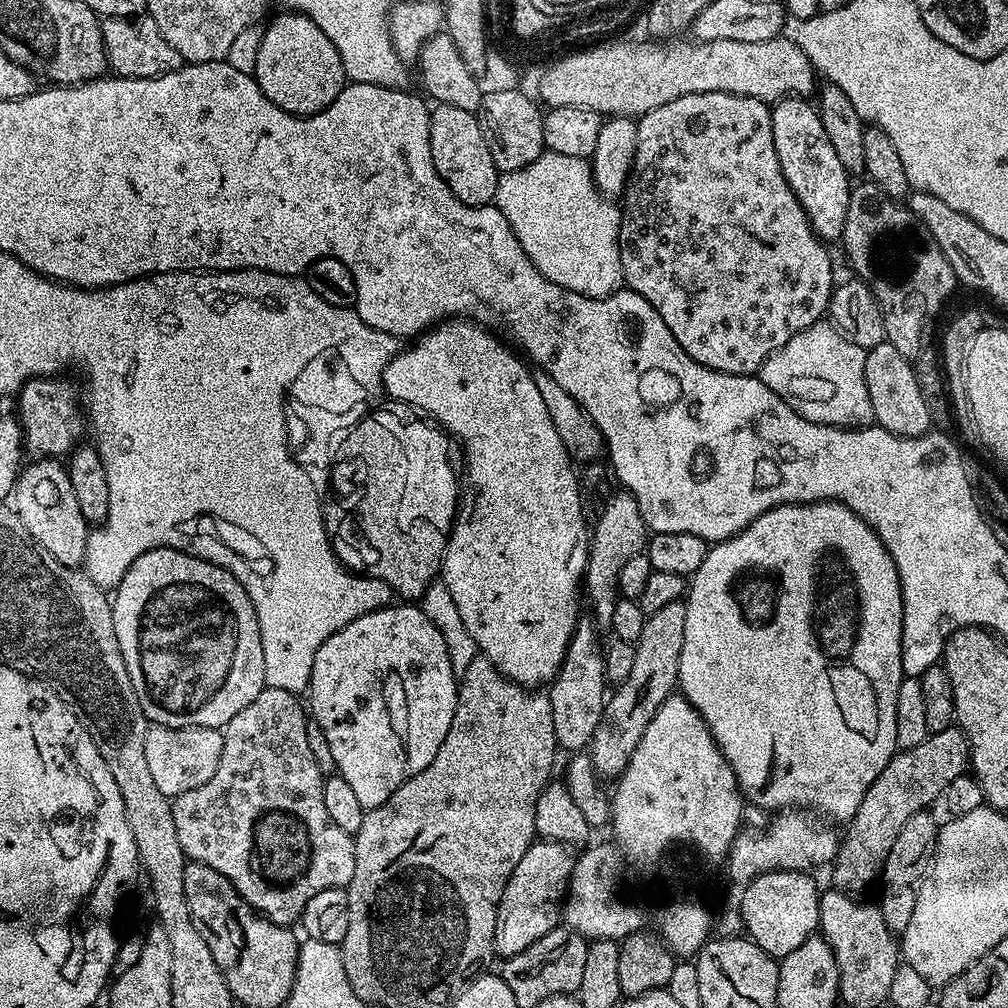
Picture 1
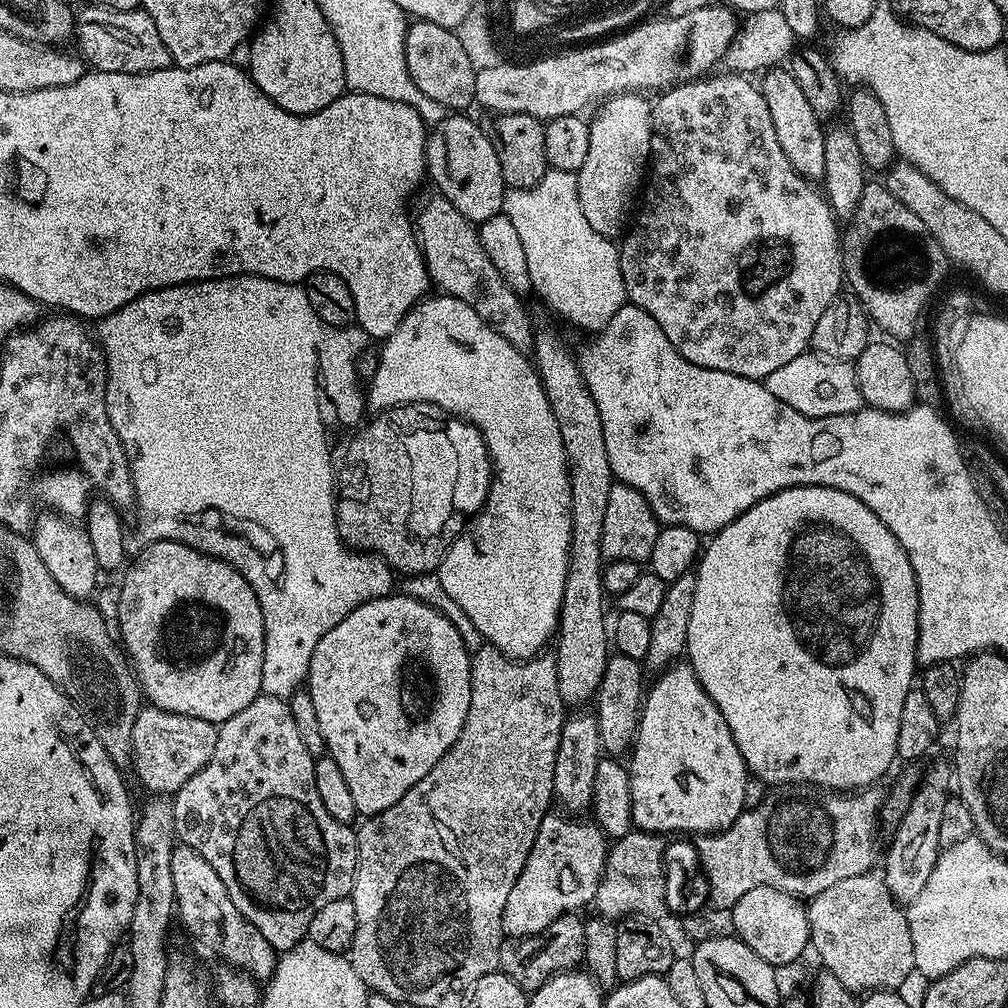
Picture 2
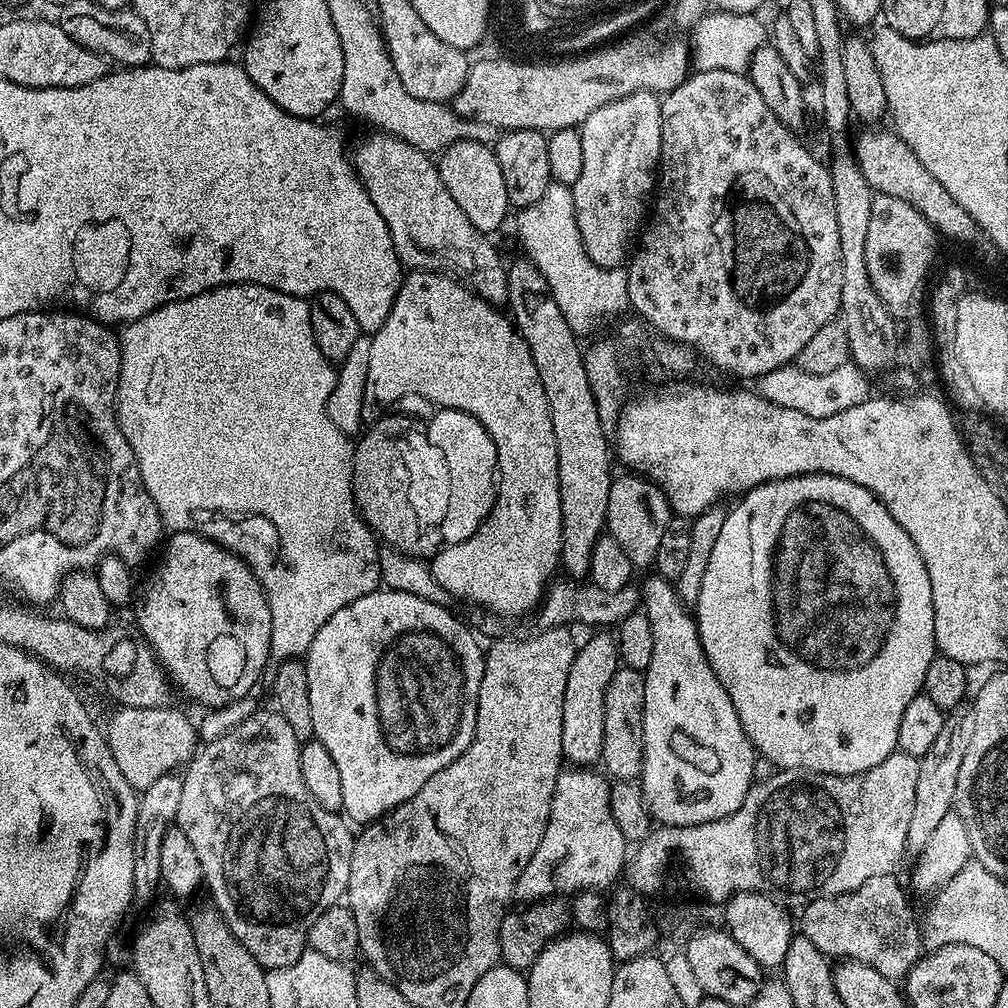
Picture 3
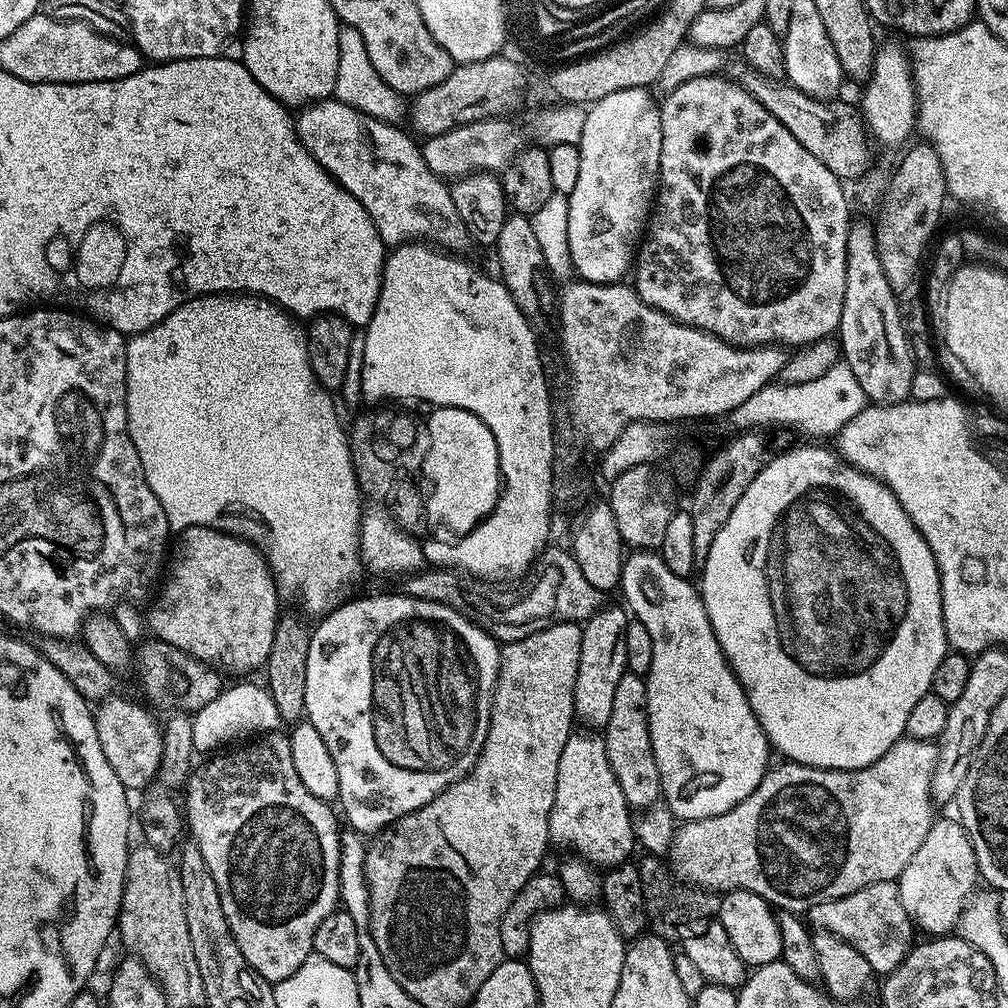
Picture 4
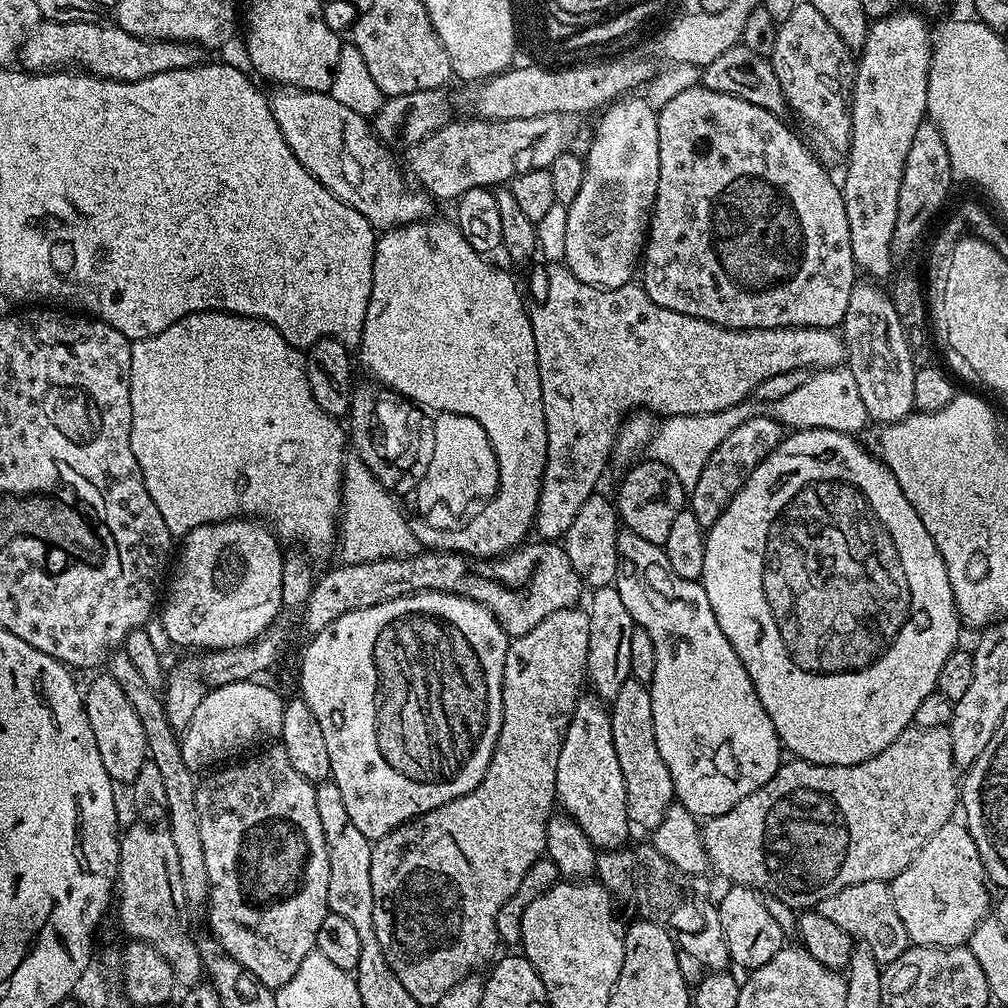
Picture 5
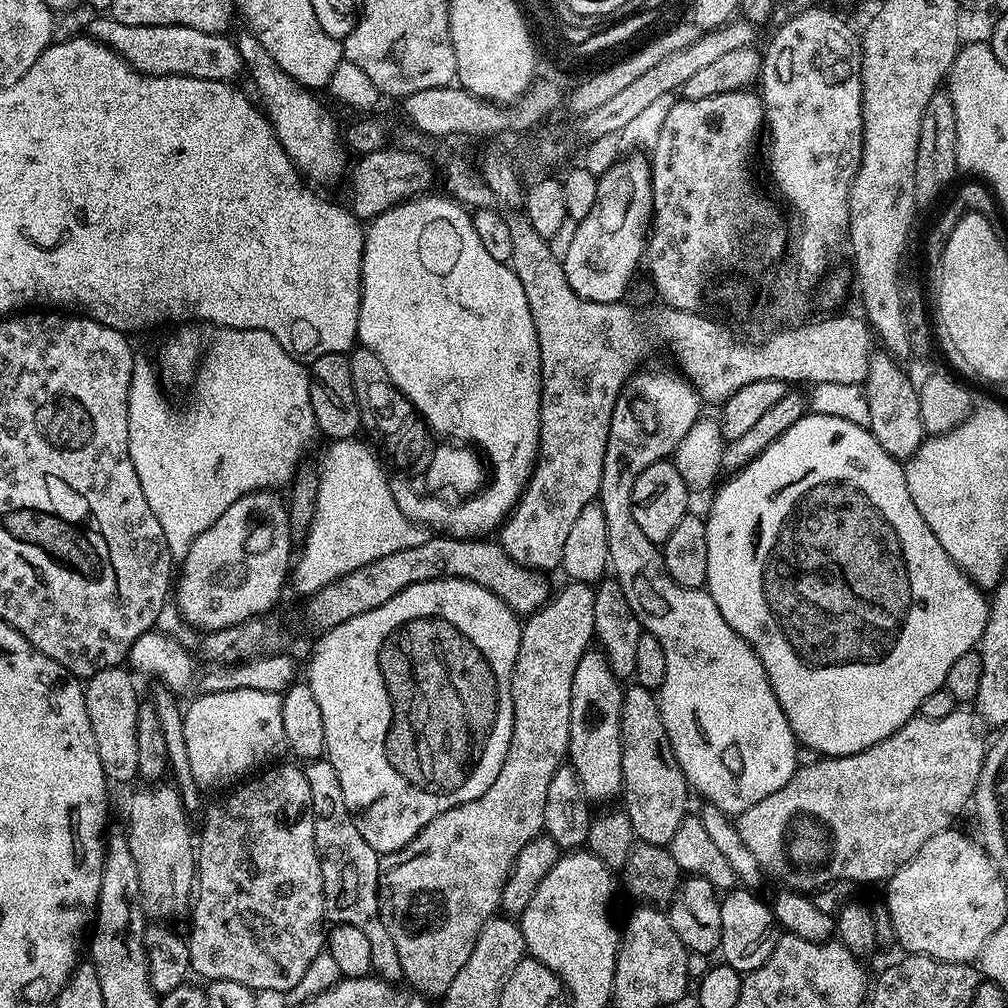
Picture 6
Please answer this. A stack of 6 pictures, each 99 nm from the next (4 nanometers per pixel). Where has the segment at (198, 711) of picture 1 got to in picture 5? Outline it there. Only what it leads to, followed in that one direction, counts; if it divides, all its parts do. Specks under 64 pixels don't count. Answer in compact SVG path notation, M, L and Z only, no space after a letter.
M237 518L198 526L179 541L158 623L179 647L219 650L249 644L281 615L283 561L281 541L259 519Z

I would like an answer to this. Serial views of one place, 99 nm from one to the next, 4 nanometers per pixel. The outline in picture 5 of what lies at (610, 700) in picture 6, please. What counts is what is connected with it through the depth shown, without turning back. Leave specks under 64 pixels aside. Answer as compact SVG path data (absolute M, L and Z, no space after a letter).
M581 694L562 742L562 754L558 754L556 799L559 807L564 807L561 809L571 820L582 826L586 838L590 838L597 850L623 848L629 843L626 782L622 778L622 766L618 766L618 754L614 751L611 717L611 711L599 696Z

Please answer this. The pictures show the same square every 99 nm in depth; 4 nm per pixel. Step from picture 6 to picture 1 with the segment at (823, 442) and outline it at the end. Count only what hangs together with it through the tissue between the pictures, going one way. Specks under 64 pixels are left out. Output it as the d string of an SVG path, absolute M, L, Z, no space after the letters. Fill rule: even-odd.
M822 500L819 504L783 504L774 510L766 510L758 518L754 518L754 522L750 522L738 535L732 536L729 540L719 541L715 546L709 547L706 562L702 562L702 566L698 566L698 570L691 576L690 583L686 588L686 630L682 638L682 658L678 658L678 678L680 679L678 685L679 695L686 697L690 702L690 706L694 706L694 710L698 710L700 717L708 724L714 742L722 750L726 762L730 762L730 770L734 770L734 778L738 782L743 799L751 807L753 804L756 808L776 808L772 810L809 810L808 808L817 808L822 815L829 816L832 820L841 820L841 822L851 820L852 815L858 810L866 790L870 790L874 778L878 778L878 774L882 774L882 770L886 770L886 762L890 762L890 758L895 756L898 751L896 747L898 686L902 686L902 682L906 678L902 670L902 586L898 578L898 570L894 566L894 558L890 558L886 546L880 541L880 535L862 517L854 514L854 510L847 508L845 504L837 504L834 500ZM740 568L746 570L756 568L759 572L773 572L780 576L780 580L784 580L784 596L780 596L780 612L776 612L776 624L772 624L772 628L744 628L744 620L740 620L740 612L736 612L736 604L732 604L732 596L728 596L728 584L732 584L732 576L736 576L736 572L740 572Z

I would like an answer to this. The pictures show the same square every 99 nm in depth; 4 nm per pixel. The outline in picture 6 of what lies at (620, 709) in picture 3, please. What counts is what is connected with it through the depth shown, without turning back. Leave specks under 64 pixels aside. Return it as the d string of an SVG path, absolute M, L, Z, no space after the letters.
M633 683L624 688L622 702L622 718L620 719L620 741L622 742L622 804L630 822L636 831L637 841L645 844L671 845L678 826L684 821L688 808L690 789L678 762L674 758L674 750L666 738L666 726L662 726L662 714L657 693L640 684Z

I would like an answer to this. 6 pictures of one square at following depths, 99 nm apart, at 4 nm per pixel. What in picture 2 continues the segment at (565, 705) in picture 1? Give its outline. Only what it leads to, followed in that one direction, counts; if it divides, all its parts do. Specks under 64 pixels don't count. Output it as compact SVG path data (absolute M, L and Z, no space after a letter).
M540 330L535 333L534 365L540 373L544 393L550 402L550 410L554 410L558 431L562 434L562 446L566 450L570 478L570 554L566 570L566 590L562 594L560 607L558 635L554 640L558 690L562 694L565 705L584 706L587 705L584 704L587 700L589 703L595 697L598 686L602 682L602 674L606 674L606 662L610 655L610 628L606 620L604 624L606 561L602 554L602 521L606 518L606 501L610 499L614 477L610 470L610 458L606 458L606 438L602 438L602 418L598 418L598 406L594 406L594 398L582 378L580 365L574 352L560 341L558 333Z

